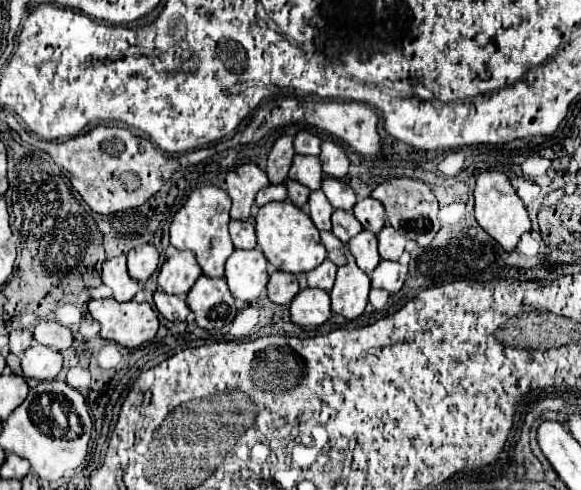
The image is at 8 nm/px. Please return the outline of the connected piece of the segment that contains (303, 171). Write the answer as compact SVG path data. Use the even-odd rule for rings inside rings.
M293 156L293 164L289 170L289 178L305 184L311 190L319 190L323 182L323 170L317 156Z

